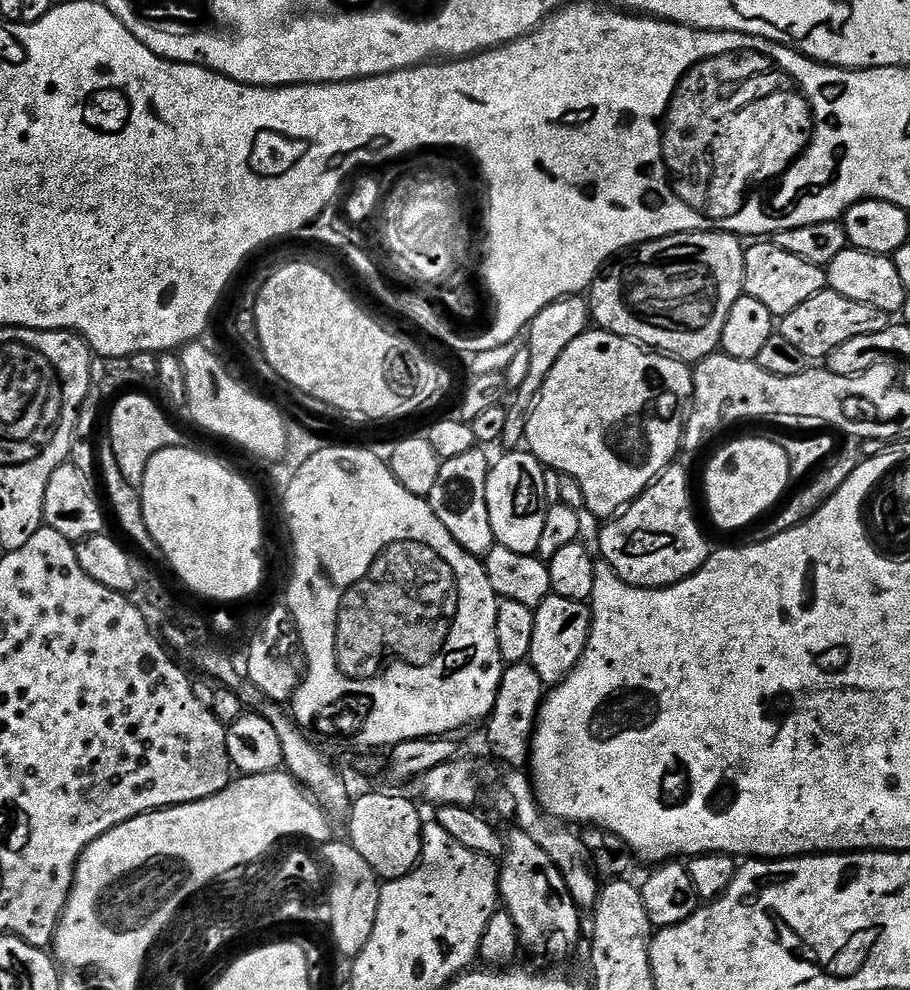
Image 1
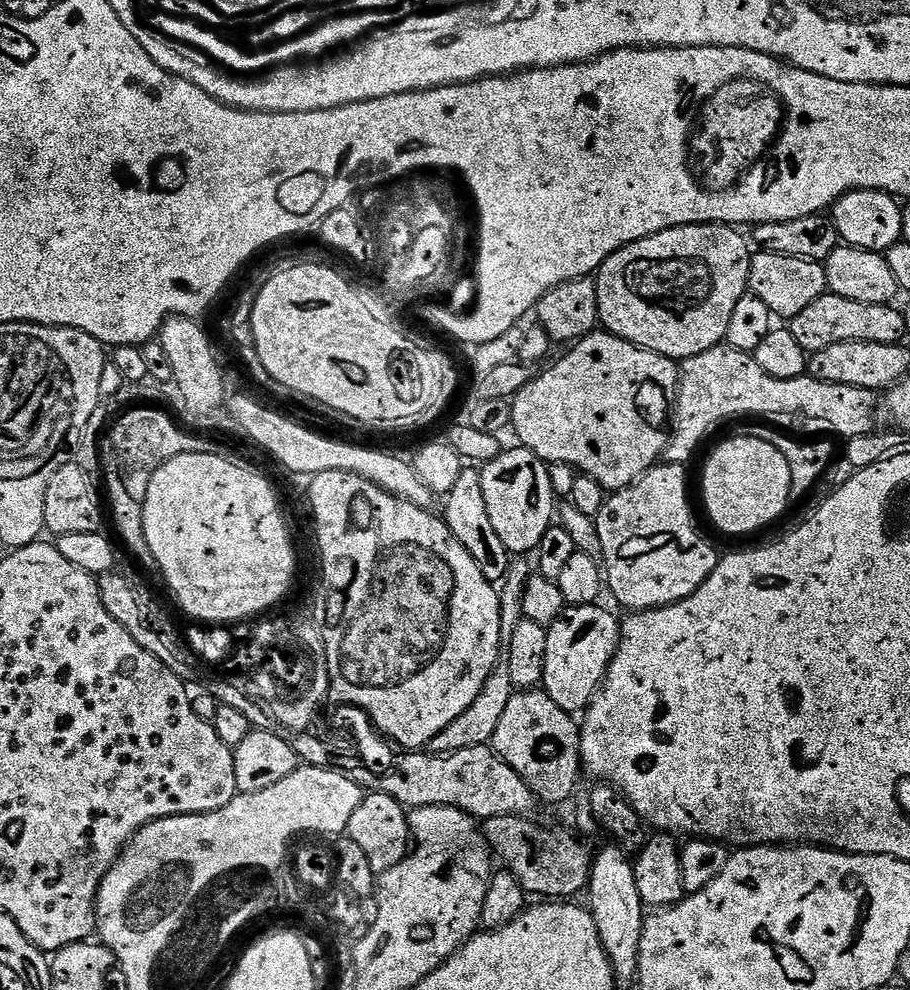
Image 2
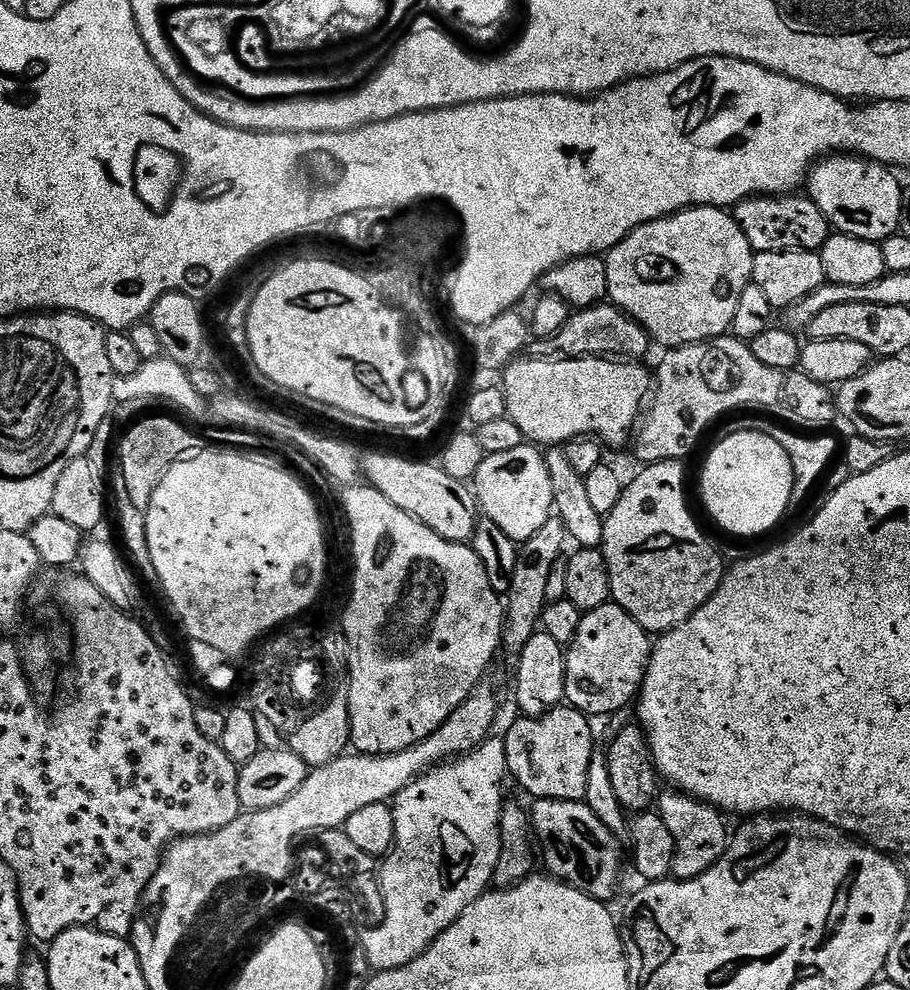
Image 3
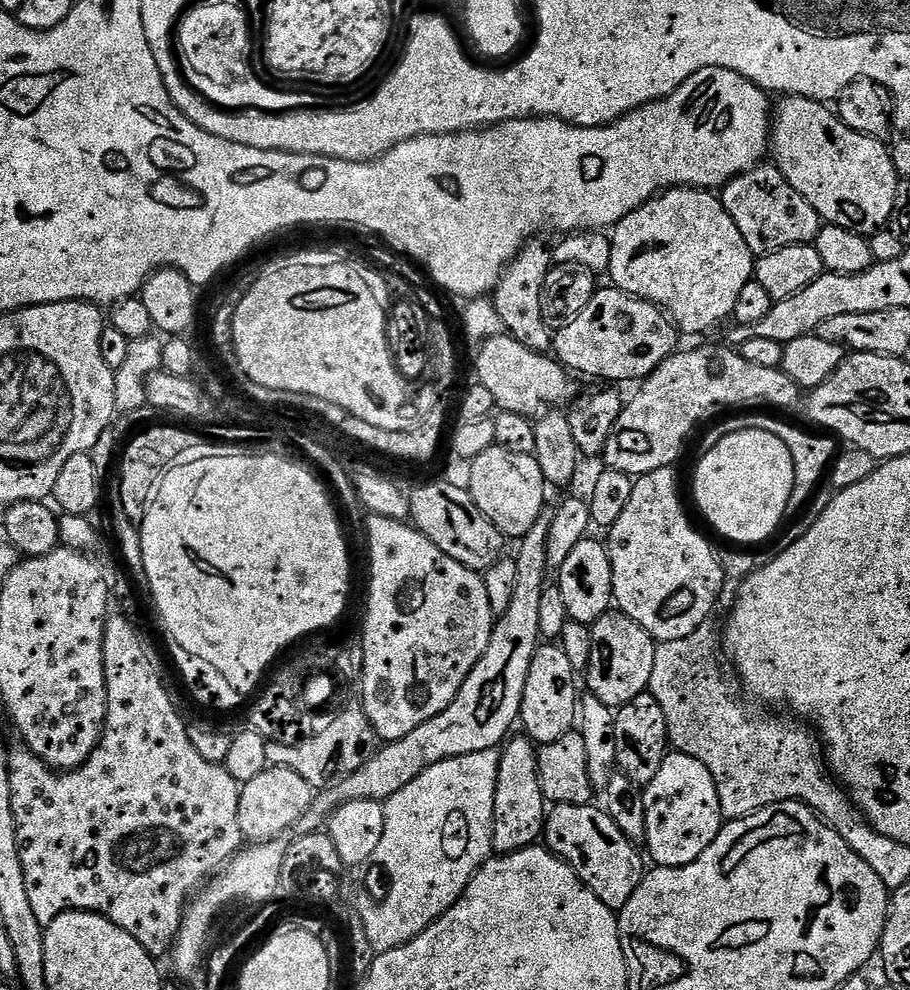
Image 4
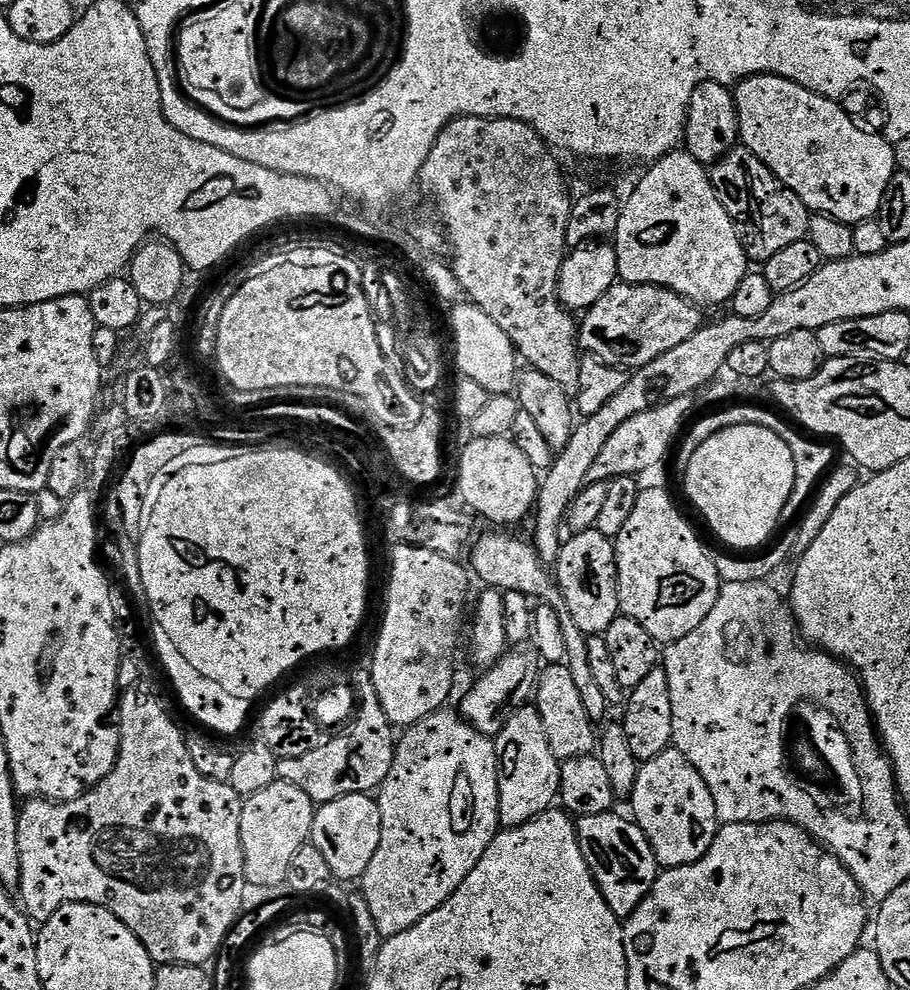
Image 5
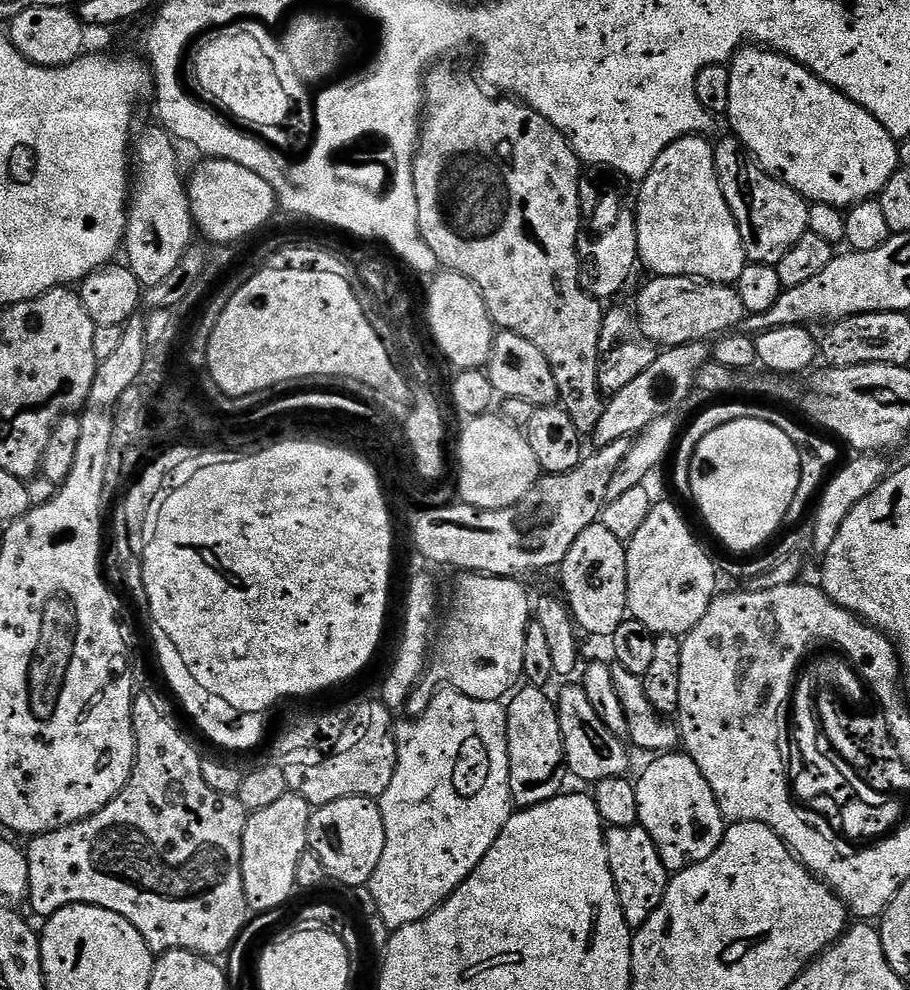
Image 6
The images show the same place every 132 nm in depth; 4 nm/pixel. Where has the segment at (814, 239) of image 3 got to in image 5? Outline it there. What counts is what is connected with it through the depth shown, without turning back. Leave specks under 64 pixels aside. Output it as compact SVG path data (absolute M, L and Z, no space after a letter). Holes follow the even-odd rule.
M733 148L711 165L710 175L722 206L726 206L730 218L740 230L749 261L763 262L774 258L774 254L790 246L790 242L807 237L810 210L802 198L787 188L748 148Z

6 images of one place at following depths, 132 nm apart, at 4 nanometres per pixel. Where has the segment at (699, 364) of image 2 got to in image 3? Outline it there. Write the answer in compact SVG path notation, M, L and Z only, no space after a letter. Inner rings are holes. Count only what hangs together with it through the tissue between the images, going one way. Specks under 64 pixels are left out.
M731 334L704 340L701 344L687 344L663 354L665 356L656 372L654 368L654 391L650 403L634 436L636 456L641 465L683 461L684 456L695 450L700 435L719 416L736 412L739 408L761 408L796 430L824 430L820 428L837 419L829 385L814 382L799 370L783 372L762 366L762 362L754 358L751 347Z

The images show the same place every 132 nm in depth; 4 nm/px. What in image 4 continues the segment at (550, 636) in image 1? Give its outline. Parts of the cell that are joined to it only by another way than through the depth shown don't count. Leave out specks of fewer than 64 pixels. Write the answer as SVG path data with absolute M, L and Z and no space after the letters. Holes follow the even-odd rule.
M609 610L596 619L591 625L592 645L590 646L590 662L586 679L587 691L593 692L606 706L614 710L620 709L623 704L638 698L648 691L650 674L654 674L654 654L657 641L634 618L625 612Z

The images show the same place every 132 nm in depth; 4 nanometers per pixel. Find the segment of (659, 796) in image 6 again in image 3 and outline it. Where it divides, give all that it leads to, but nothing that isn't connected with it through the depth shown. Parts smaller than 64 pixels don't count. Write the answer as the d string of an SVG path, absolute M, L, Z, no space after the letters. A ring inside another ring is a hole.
M672 795L676 796L659 797L658 815L668 831L671 875L677 880L689 880L702 874L723 853L730 839L730 832L729 829L724 829L725 817L719 811L683 795Z

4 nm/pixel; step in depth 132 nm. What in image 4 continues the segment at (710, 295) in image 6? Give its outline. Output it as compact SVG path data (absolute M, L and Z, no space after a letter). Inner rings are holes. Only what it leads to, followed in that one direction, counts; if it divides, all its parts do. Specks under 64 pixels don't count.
M615 286L597 287L594 298L582 309L582 314L570 322L570 326L562 326L555 329L551 351L555 359L559 360L569 373L581 372L584 376L597 376L600 382L612 382L608 380L636 380L643 381L667 356L677 351L676 336L678 329L672 323L667 312L663 308L652 304L648 300L640 300L637 296L626 294Z

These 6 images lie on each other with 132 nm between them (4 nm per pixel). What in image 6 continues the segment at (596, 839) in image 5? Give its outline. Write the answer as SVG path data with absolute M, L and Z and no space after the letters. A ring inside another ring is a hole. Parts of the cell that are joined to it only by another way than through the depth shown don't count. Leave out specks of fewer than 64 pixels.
M639 826L609 827L604 841L608 851L610 870L614 874L616 889L620 895L622 914L631 928L634 930L641 928L646 922L646 918L650 918L650 914L654 914L654 910L658 910L668 889L670 873L664 867L662 858L645 828Z

